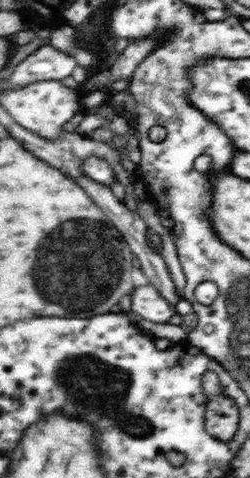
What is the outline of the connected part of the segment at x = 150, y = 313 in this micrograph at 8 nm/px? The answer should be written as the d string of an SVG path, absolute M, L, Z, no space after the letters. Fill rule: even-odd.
M150 284L134 288L131 310L150 322L160 324L168 323L174 314L174 308Z

